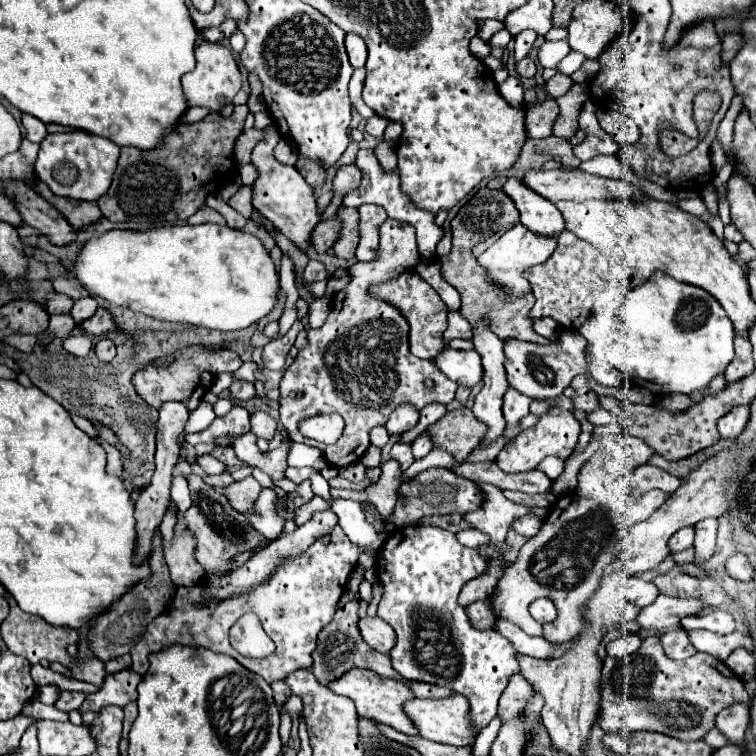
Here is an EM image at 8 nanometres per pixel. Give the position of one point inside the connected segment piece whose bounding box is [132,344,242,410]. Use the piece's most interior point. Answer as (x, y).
(188, 378)

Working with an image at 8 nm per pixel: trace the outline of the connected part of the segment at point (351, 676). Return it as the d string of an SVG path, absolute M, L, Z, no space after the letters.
M352 668L348 670L346 674L342 674L340 678L332 680L328 684L328 688L340 696L348 696L354 704L356 704L356 712L358 716L364 716L364 718L372 718L380 724L388 724L392 726L394 730L398 732L404 732L404 734L416 734L416 728L412 728L412 722L410 718L406 718L404 710L402 710L402 704L404 700L412 698L414 694L408 690L408 686L396 682L396 680L390 680L390 678L380 678L376 672L372 670L366 670L366 668Z

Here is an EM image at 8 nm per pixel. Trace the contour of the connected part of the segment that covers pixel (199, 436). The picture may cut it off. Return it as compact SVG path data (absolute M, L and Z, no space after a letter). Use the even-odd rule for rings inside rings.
M234 404L226 416L218 416L206 430L196 432L196 434L186 434L186 442L190 442L190 444L198 444L198 442L216 444L218 438L226 438L226 436L234 442L236 438L240 438L246 432L250 432L248 410L242 404Z

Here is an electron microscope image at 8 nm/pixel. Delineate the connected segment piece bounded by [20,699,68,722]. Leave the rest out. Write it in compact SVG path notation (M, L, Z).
M37 699L26 702L22 706L22 712L20 714L35 719L60 720L60 722L66 722L68 720L68 714L66 712L60 712L60 710L54 708L54 705L43 704Z

